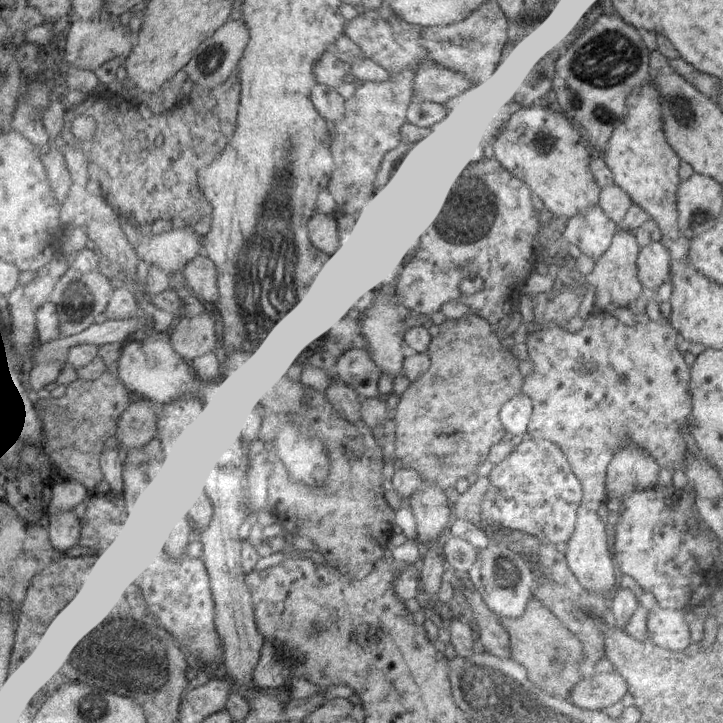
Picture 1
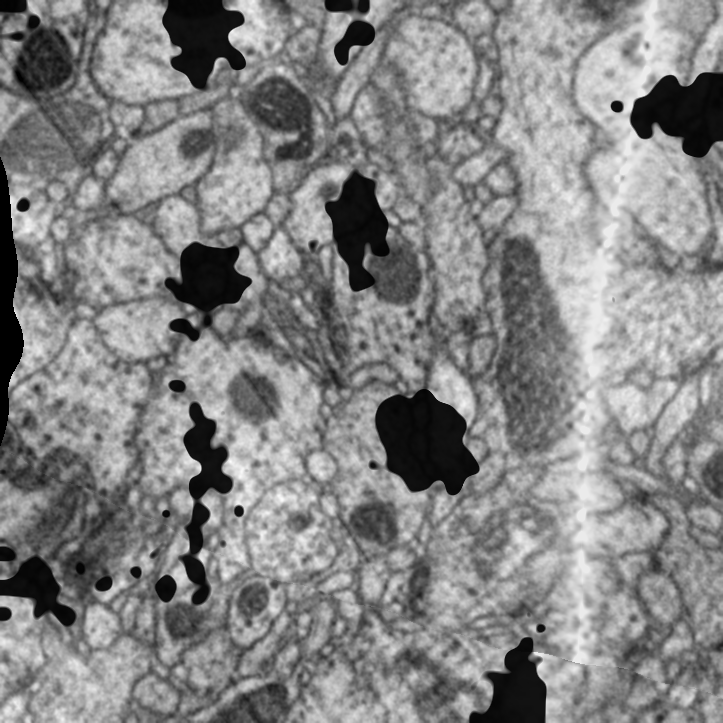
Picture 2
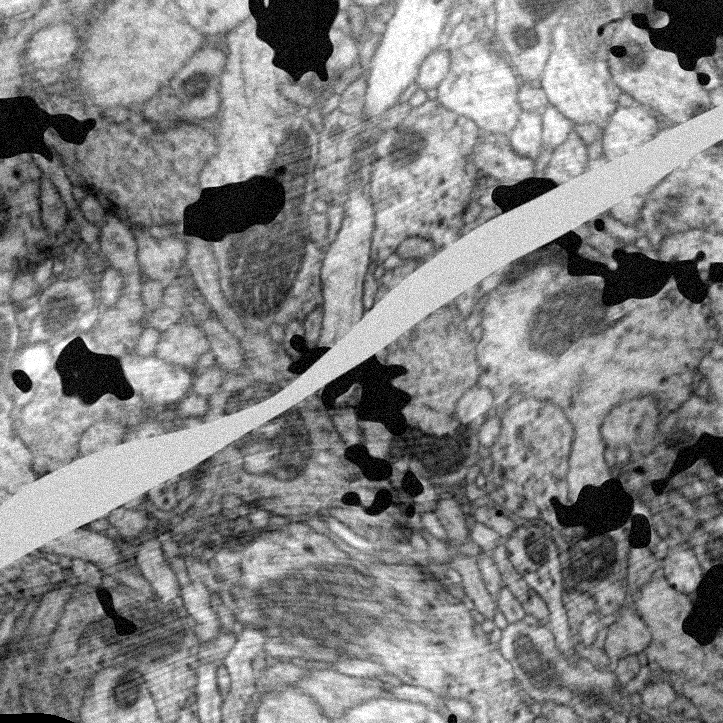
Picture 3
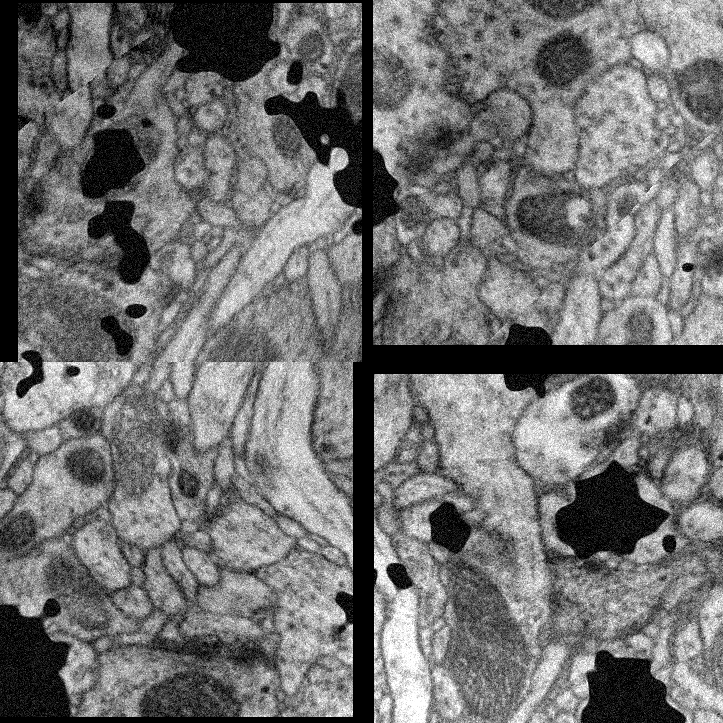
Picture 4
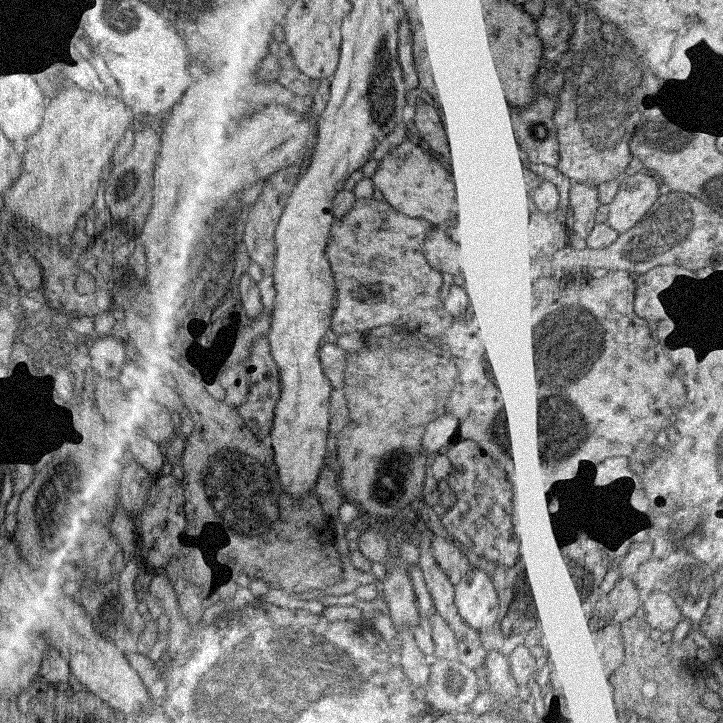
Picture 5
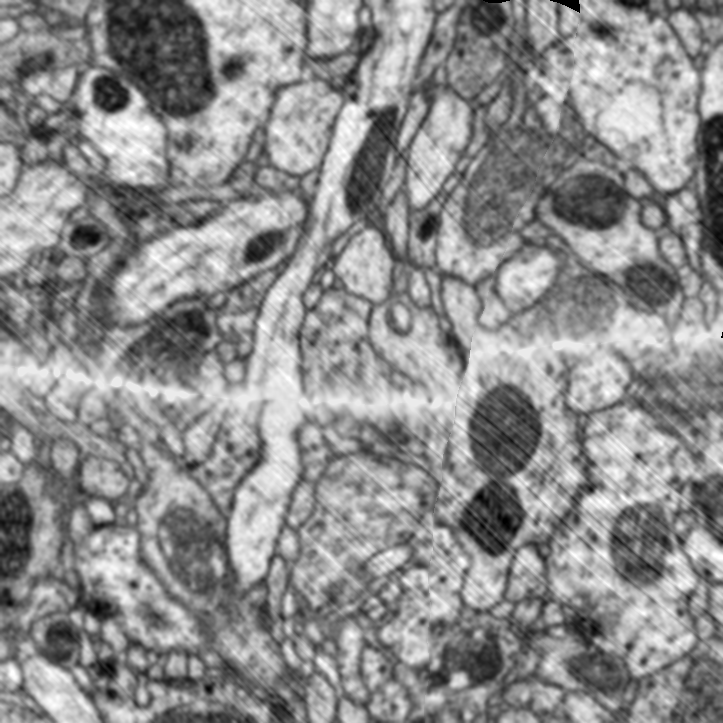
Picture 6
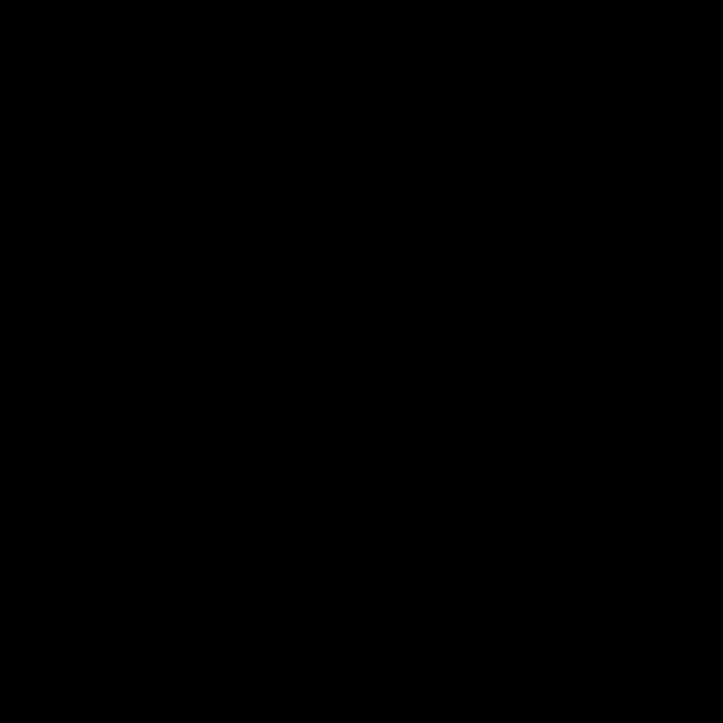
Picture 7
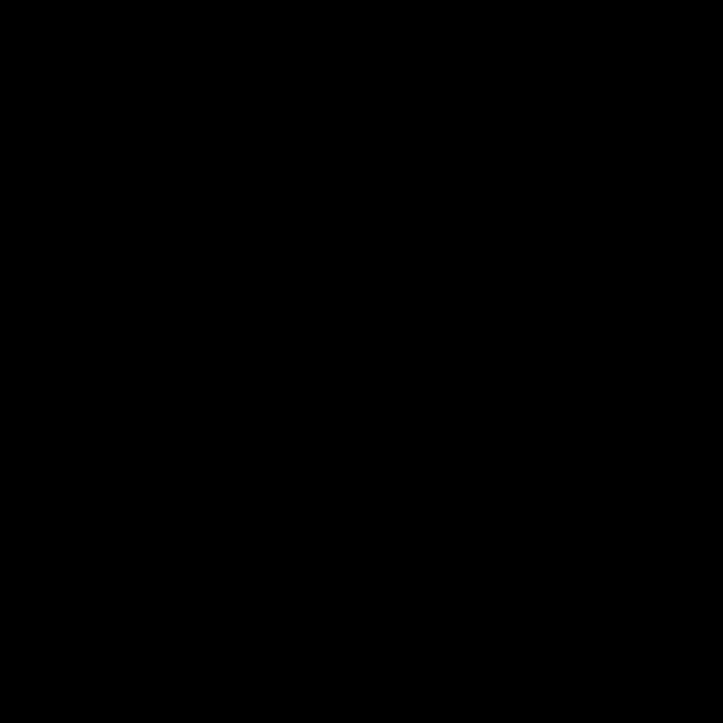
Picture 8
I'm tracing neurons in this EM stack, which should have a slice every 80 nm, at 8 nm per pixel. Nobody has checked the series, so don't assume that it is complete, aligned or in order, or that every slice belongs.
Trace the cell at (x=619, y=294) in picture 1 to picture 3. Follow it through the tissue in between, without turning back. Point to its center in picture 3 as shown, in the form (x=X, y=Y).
(x=567, y=171)

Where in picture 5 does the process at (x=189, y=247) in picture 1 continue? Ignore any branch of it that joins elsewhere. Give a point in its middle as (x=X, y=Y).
(x=107, y=354)

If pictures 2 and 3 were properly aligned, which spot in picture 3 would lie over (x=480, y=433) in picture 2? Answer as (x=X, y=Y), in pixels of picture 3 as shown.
(x=313, y=307)

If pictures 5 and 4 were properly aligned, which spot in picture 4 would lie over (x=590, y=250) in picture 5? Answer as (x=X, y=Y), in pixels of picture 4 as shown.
(x=155, y=613)

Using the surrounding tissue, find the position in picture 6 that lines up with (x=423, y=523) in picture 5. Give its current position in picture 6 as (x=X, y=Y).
(x=352, y=630)

